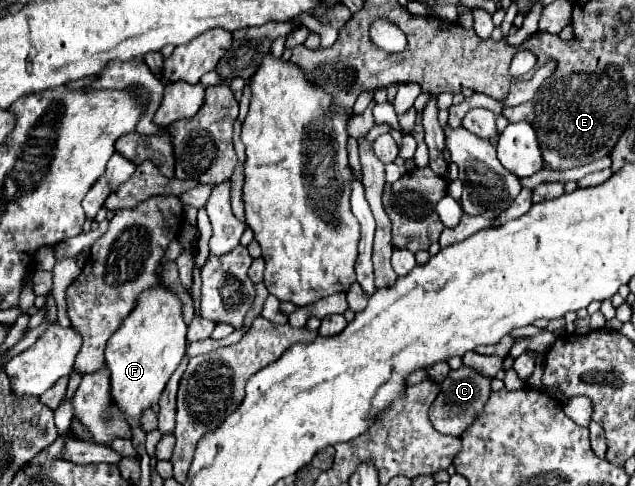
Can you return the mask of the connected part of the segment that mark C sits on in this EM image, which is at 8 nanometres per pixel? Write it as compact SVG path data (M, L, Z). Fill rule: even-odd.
M471 367L451 371L449 377L441 383L441 393L429 409L429 419L435 425L435 429L451 437L461 437L463 431L467 431L471 423L475 423L479 411L483 411L483 407L487 405L487 399L491 397L491 381L491 377L485 377Z

